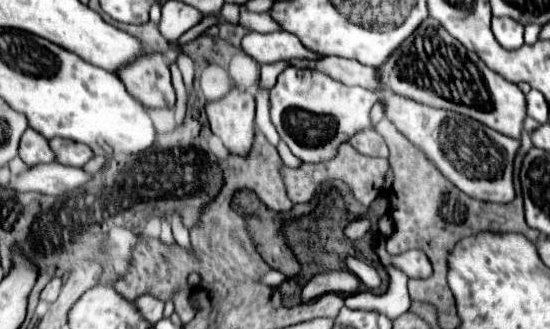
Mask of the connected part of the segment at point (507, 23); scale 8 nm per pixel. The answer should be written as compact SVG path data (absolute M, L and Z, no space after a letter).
M501 16L491 20L491 30L495 38L501 42L501 46L505 46L507 50L517 50L523 46L523 24L507 16Z

